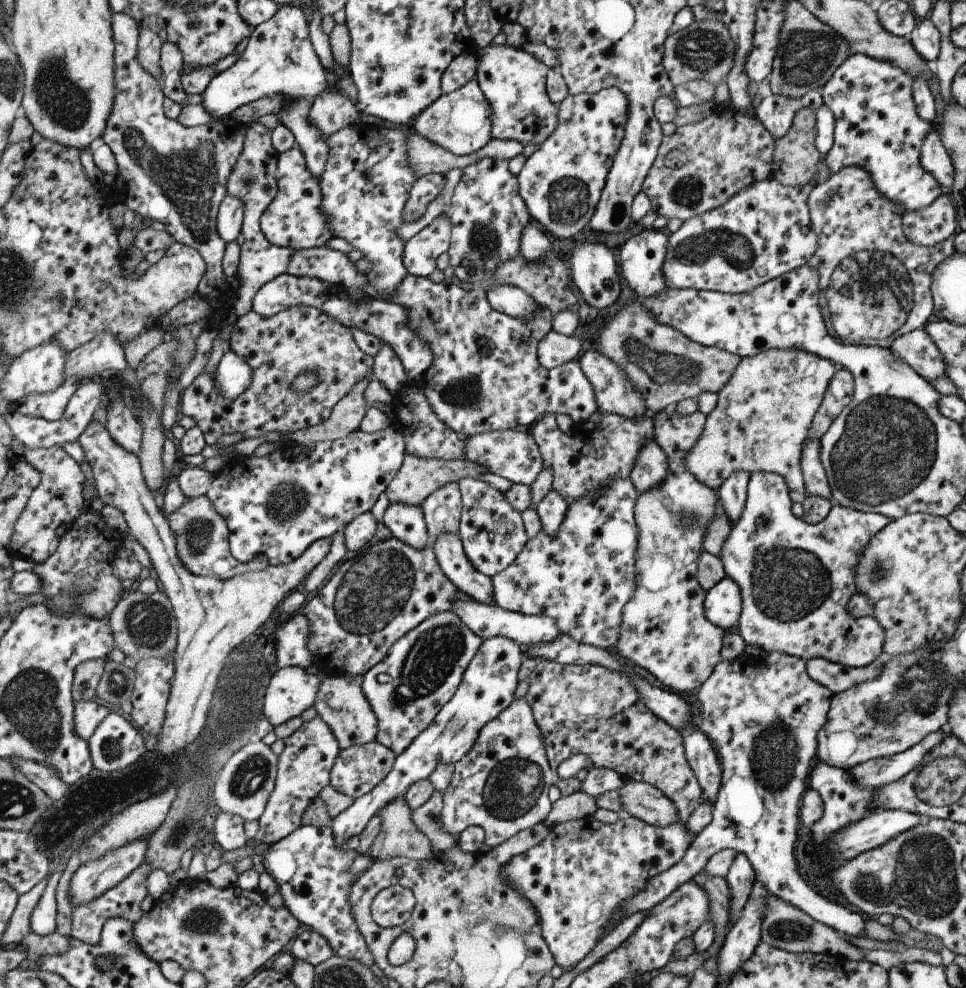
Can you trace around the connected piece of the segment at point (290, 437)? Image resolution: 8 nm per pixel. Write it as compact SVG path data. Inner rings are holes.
M361 378L359 382L355 382L355 386L347 392L347 396L343 396L333 406L330 415L323 422L303 430L285 433L283 439L276 444L279 446L282 443L292 441L302 445L307 444L307 442L332 441L357 430L365 411L369 407L367 402L363 400L363 390L367 388L369 380Z

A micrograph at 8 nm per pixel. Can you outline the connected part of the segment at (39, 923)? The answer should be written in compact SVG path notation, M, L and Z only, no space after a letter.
M61 863L55 872L49 876L45 890L40 894L35 908L29 916L29 930L37 936L47 936L55 932L55 886L65 866Z

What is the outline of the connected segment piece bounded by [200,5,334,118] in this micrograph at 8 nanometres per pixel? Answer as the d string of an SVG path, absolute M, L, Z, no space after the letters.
M292 5L278 6L277 12L266 20L251 28L249 40L239 58L231 67L218 72L215 78L207 84L205 90L200 94L201 106L214 118L230 116L231 112L244 104L249 104L261 97L280 94L291 96L291 98L311 98L319 96L323 90L328 90L334 84L331 82L327 71L323 68L315 54L311 41L308 37L307 20L299 7Z

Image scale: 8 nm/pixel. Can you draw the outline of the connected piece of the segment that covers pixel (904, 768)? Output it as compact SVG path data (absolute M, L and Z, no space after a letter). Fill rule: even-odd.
M944 729L923 736L923 740L903 752L887 756L885 758L873 758L867 762L861 762L857 766L851 766L848 770L851 778L859 783L859 786L875 789L891 784L905 776L907 772L919 768L923 764L923 756L929 754L941 740Z

